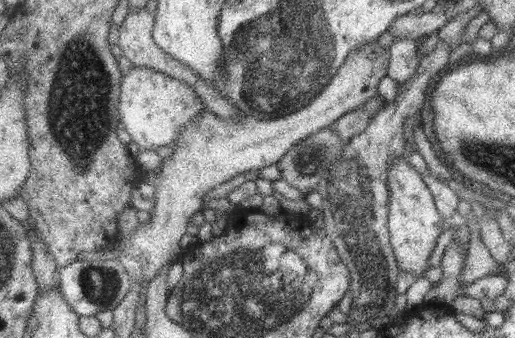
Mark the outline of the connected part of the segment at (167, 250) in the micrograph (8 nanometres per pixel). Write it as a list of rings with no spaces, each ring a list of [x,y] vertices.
[[[377,40],[372,43],[363,43],[353,50],[350,50],[341,63],[341,66],[319,94],[316,94],[307,105],[297,109],[293,113],[273,119],[261,120],[249,115],[231,117],[228,119],[219,118],[212,110],[203,109],[203,112],[193,122],[190,122],[183,133],[180,134],[179,140],[172,146],[172,156],[163,160],[164,168],[157,179],[147,179],[149,184],[157,186],[157,204],[151,212],[149,223],[141,224],[132,235],[127,238],[119,237],[117,243],[119,247],[118,261],[123,268],[128,270],[132,278],[132,288],[135,285],[143,287],[144,290],[156,277],[157,273],[168,265],[179,254],[184,254],[185,250],[181,248],[181,238],[187,233],[187,224],[195,214],[199,213],[203,207],[203,196],[207,192],[217,188],[220,184],[229,182],[237,174],[245,174],[251,170],[261,170],[265,166],[277,164],[277,161],[299,141],[303,141],[308,134],[315,134],[318,130],[331,126],[342,114],[362,106],[362,104],[377,95],[377,84],[379,78],[386,76],[386,70],[389,62],[389,51],[382,49]]]

